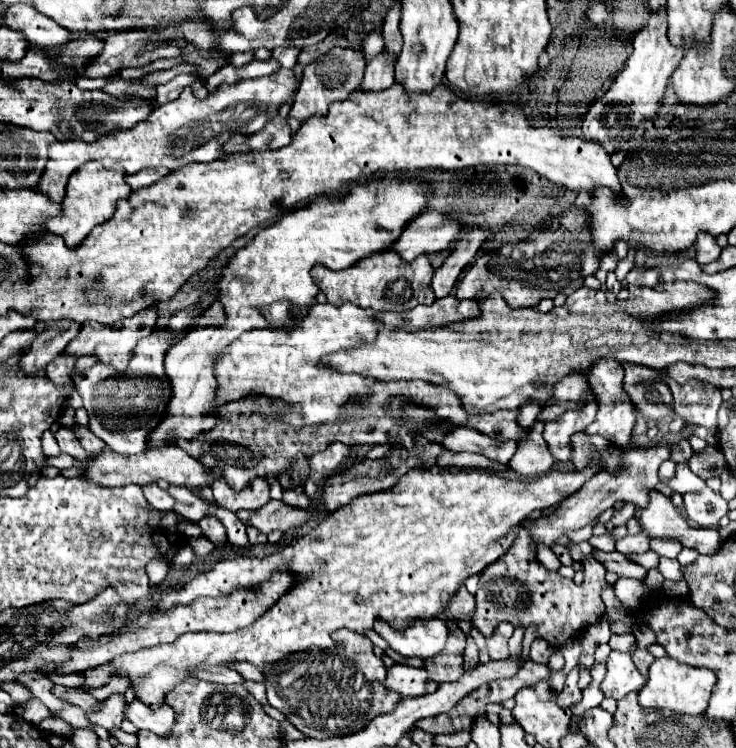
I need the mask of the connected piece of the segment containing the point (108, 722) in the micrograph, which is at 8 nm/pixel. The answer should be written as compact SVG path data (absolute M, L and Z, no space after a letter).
M111 695L107 701L103 701L103 707L101 711L97 713L91 713L89 719L101 727L105 727L107 731L113 731L113 729L119 729L121 727L121 721L123 721L123 695Z

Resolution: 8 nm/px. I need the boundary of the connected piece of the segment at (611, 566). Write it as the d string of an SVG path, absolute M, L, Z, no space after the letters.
M595 549L595 551L593 551L593 557L595 557L599 563L603 563L607 571L613 571L613 573L617 573L617 575L621 575L621 577L633 577L633 579L643 581L643 583L645 583L645 579L647 579L647 569L641 567L639 563L629 561L629 559L627 559L625 555L621 555L619 551L603 553L603 551Z

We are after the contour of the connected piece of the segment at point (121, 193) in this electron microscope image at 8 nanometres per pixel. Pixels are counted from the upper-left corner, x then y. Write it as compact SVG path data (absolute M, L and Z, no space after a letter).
M87 161L85 165L81 165L69 177L69 183L67 183L67 191L65 191L65 199L63 199L65 215L61 215L61 219L49 219L49 223L45 223L45 229L53 231L55 235L61 235L65 239L65 243L69 243L69 247L83 243L83 239L89 235L89 231L95 225L105 223L115 215L117 201L129 199L129 195L133 193L133 189L125 181L125 175L127 173L121 167L105 169L99 161Z

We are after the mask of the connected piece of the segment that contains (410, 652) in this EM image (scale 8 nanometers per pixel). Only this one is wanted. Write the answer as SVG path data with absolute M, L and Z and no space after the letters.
M439 617L425 619L425 623L415 623L405 633L393 631L389 627L379 629L379 633L389 643L389 647L395 649L397 653L405 657L421 657L421 659L439 655L449 637L449 629Z

